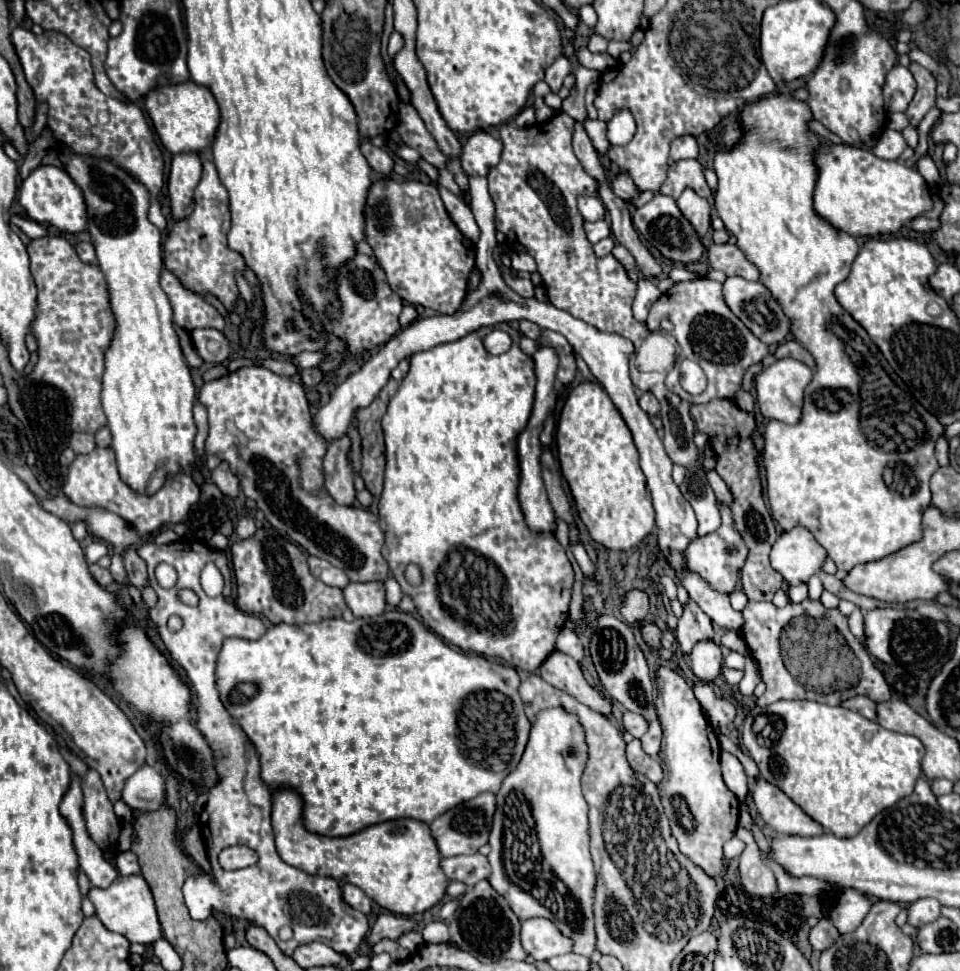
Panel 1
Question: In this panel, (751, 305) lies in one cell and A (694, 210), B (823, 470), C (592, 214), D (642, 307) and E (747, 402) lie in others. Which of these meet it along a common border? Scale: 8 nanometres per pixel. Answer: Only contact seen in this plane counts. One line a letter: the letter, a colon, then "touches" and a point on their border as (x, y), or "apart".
A: apart
B: touches (780, 306)
C: apart
D: apart
E: apart

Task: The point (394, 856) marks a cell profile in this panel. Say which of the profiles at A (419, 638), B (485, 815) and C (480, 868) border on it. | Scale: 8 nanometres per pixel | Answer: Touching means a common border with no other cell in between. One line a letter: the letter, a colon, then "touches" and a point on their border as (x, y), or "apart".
A: touches (345, 835)
B: touches (434, 841)
C: touches (443, 871)

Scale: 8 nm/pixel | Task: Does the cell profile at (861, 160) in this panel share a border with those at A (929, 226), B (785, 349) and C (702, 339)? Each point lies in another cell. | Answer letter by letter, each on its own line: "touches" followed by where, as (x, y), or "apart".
A: touches (914, 218)
B: apart
C: apart

